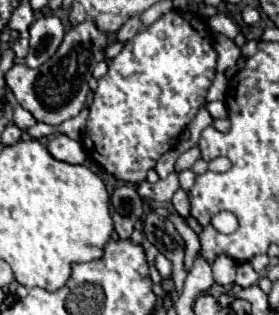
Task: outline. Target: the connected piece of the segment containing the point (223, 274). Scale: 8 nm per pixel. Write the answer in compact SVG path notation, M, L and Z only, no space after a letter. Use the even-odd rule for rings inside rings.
M219 256L213 264L213 280L219 286L229 286L235 282L235 262L227 256Z

